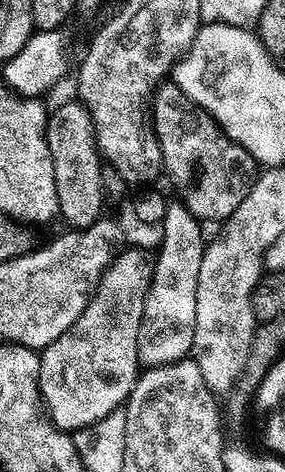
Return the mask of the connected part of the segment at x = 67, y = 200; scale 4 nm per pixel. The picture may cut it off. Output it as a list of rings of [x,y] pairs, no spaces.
[[[81,100],[66,101],[49,110],[46,118],[48,151],[52,151],[52,171],[56,171],[56,199],[61,220],[77,229],[91,225],[103,214],[104,161],[94,142],[94,124]]]

